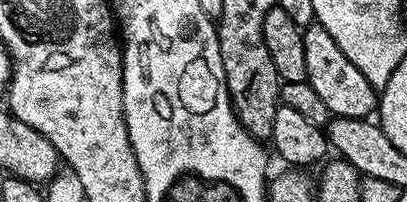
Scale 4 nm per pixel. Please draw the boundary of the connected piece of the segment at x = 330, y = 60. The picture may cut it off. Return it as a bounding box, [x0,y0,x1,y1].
[304,23,377,119]

